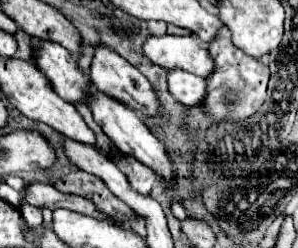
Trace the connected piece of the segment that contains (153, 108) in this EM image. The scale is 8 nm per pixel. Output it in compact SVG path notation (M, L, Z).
M91 43L91 47L95 49L93 63L91 63L91 83L95 83L95 87L99 91L105 91L107 95L123 101L125 105L133 107L141 115L157 115L157 113L161 113L161 105L157 101L157 95L155 95L151 83L145 79L145 75L137 67L127 63L119 53L109 49L107 45Z

